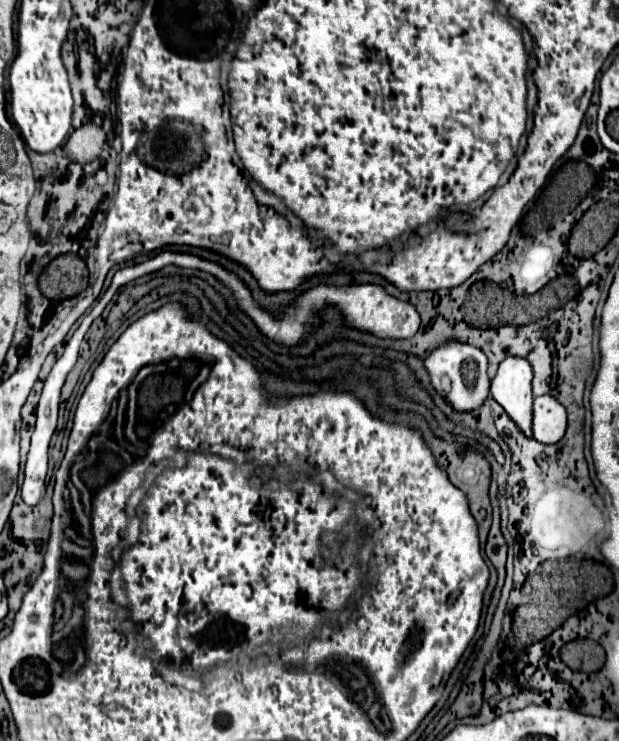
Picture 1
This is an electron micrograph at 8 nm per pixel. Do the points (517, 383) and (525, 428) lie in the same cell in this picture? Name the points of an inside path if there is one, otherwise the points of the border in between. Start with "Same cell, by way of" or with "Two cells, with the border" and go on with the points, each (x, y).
Same cell, by way of (520, 406)

